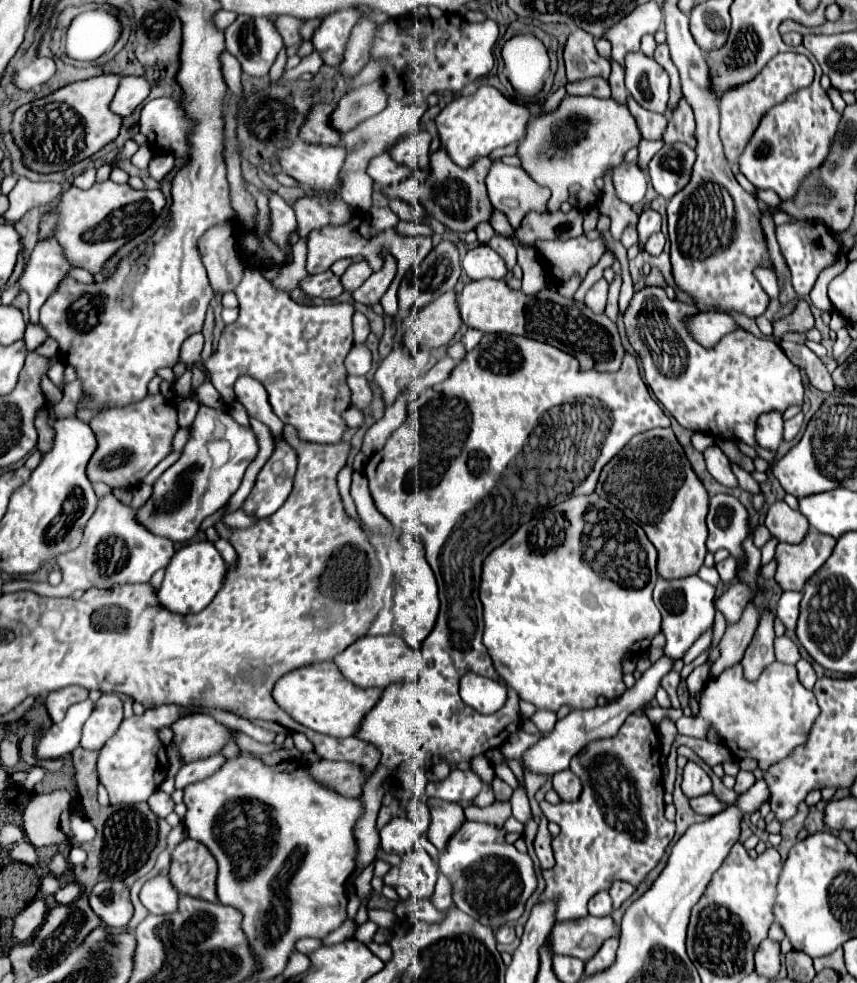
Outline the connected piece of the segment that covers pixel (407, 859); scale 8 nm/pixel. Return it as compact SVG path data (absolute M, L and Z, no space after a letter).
M410 850L402 856L402 876L406 886L410 888L410 892L418 898L428 900L434 892L434 884L436 884L436 876L438 876L438 868L436 868L436 860L424 850Z

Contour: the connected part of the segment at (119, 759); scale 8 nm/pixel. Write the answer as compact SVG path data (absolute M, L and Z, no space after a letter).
M158 706L146 710L142 716L132 716L124 720L118 732L100 748L96 760L98 782L106 788L110 804L136 804L148 800L164 782L168 772L168 756L164 744L158 738L158 728L170 726L180 716L188 714L190 708L180 706Z

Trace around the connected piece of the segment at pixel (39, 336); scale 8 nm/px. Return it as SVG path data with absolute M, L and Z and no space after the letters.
M28 324L26 326L26 348L34 350L38 344L42 344L48 338L48 334L44 334L44 330L40 328L40 324Z

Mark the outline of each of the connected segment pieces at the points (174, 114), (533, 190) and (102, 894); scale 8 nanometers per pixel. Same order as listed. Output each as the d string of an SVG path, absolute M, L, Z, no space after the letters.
M148 100L140 112L140 132L148 138L150 148L176 154L176 158L188 156L188 134L192 132L192 122L184 118L184 110L176 100Z
M496 160L486 176L486 186L492 206L508 218L512 228L520 228L522 218L532 210L546 212L548 188L538 186L522 168Z
M98 882L88 896L90 908L102 920L102 924L112 928L122 928L134 914L128 888L122 882Z

